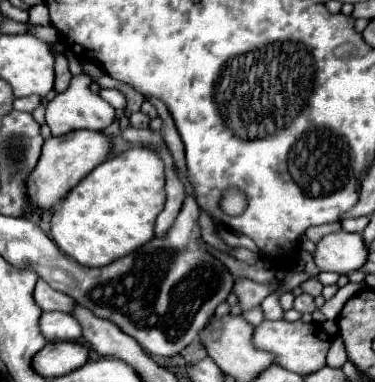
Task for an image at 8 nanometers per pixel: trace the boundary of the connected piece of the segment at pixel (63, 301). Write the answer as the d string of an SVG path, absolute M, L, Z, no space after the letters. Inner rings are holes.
M38 279L36 289L34 289L34 301L40 305L42 311L64 311L64 313L72 313L76 307L76 301L64 293L58 293L56 289L52 289L46 281Z

